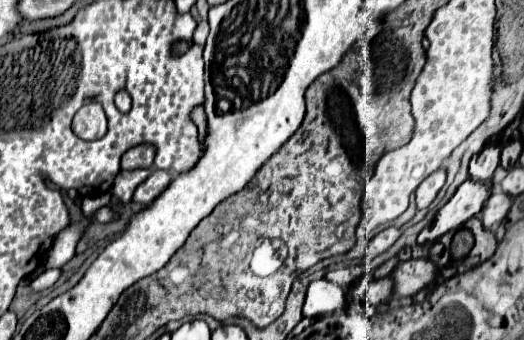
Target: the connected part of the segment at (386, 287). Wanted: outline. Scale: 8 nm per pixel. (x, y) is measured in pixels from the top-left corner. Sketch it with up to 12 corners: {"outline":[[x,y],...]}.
{"outline":[[390,277],[372,279],[364,301],[374,305],[392,293]]}

